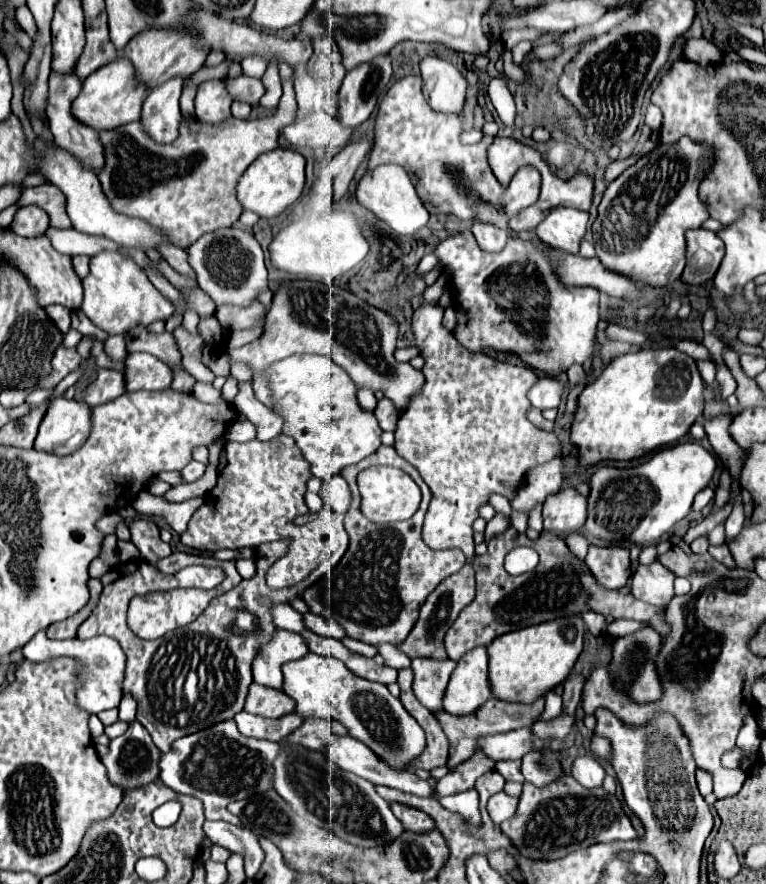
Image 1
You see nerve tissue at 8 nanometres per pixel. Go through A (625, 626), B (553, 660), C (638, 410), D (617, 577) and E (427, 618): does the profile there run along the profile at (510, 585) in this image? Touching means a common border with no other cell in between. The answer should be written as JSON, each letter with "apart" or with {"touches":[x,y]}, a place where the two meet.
{"A":{"touches":[634,620]},"B":{"touches":[533,624]},"C":"apart","D":{"touches":[598,581]},"E":{"touches":[460,612]}}

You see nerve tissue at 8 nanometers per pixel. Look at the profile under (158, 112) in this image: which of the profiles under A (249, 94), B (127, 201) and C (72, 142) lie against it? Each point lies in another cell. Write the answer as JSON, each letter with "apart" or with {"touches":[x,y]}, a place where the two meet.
{"A":"apart","B":{"touches":[157,140]},"C":"apart"}

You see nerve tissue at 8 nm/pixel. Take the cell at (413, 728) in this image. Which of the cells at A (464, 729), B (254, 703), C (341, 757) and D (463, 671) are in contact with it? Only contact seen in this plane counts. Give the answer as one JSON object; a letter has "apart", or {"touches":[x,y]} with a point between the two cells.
{"A":"apart","B":{"touches":[290,698]},"C":{"touches":[376,754]},"D":"apart"}

